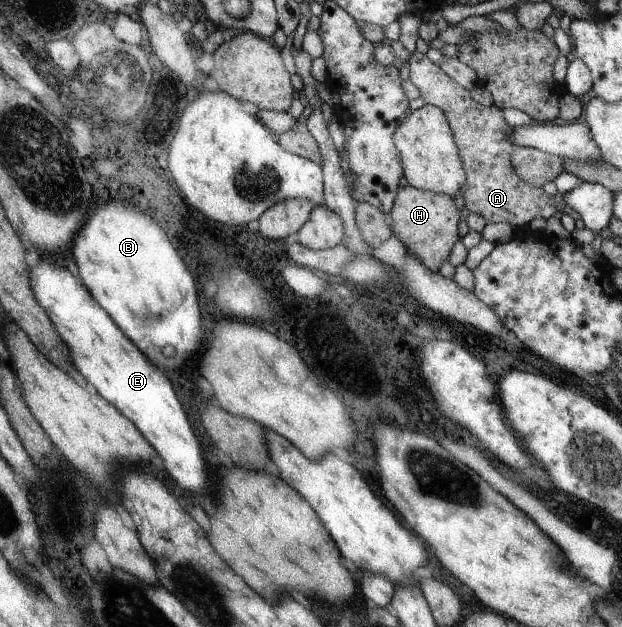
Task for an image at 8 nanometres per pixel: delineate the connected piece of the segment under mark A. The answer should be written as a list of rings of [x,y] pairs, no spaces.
[[[419,51],[409,58],[411,81],[419,88],[426,105],[438,107],[444,112],[452,134],[460,150],[466,170],[466,180],[461,192],[465,206],[471,213],[481,214],[488,223],[508,223],[519,230],[528,229],[534,218],[550,218],[558,215],[558,204],[542,187],[522,180],[511,163],[515,142],[509,137],[510,124],[504,119],[500,107],[492,104],[481,105],[476,102],[470,91],[456,83],[442,68],[435,66]]]

